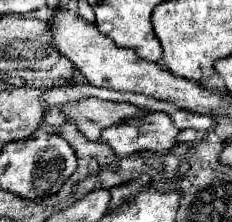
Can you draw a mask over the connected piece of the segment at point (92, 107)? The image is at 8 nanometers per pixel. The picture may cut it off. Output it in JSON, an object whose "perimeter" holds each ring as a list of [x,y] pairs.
{"perimeter":[[[82,98],[60,106],[64,118],[72,120],[88,140],[98,140],[100,130],[122,122],[126,118],[144,116],[148,110],[140,110],[128,102],[106,102],[100,98]]]}

